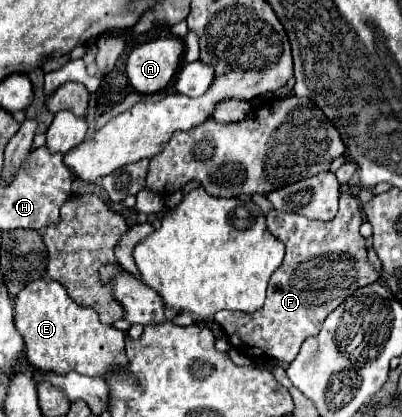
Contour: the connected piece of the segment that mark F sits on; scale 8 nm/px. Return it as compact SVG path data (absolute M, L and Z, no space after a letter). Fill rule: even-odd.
M342 194L340 210L334 220L318 222L290 212L268 212L268 230L284 242L286 256L282 266L272 274L266 304L254 314L220 310L214 320L224 328L228 342L244 356L266 356L290 364L308 336L320 332L320 324L336 310L346 296L364 284L378 280L366 258L366 242L360 236L360 204L352 194Z

